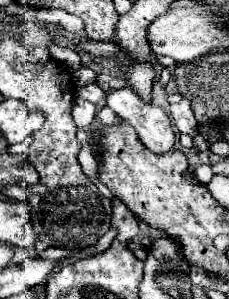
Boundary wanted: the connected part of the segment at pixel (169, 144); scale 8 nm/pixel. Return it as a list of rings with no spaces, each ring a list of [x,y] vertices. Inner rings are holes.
[[[108,88],[108,106],[132,124],[144,146],[152,152],[168,152],[174,148],[174,130],[168,114],[150,102],[144,102],[132,88]]]

